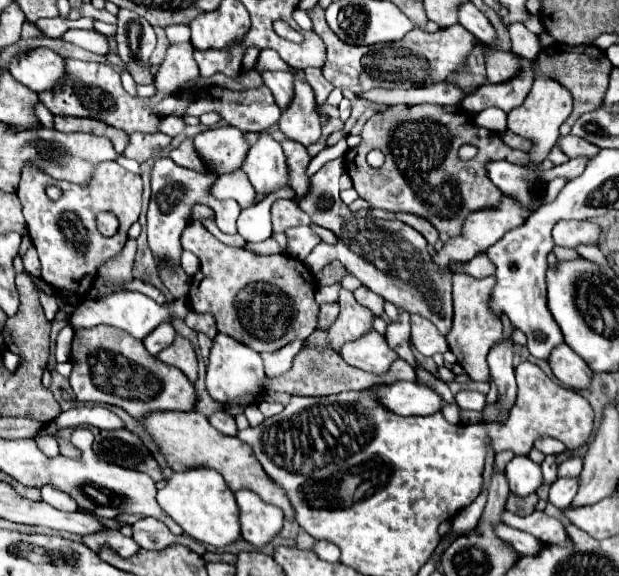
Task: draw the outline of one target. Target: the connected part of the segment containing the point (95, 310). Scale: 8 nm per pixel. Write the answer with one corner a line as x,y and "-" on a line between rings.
117,292
115,296
107,296
103,300
93,302
91,298
87,298
81,306
77,306
71,314
71,328
93,328
97,324
109,324
115,326
119,330
129,332
133,338
143,340
145,336
149,336
159,324
163,322
173,322
173,318
183,320
189,314
189,304
187,300
173,300
173,302
165,302
165,304
157,304
155,300
151,300
149,296
141,294
141,292

